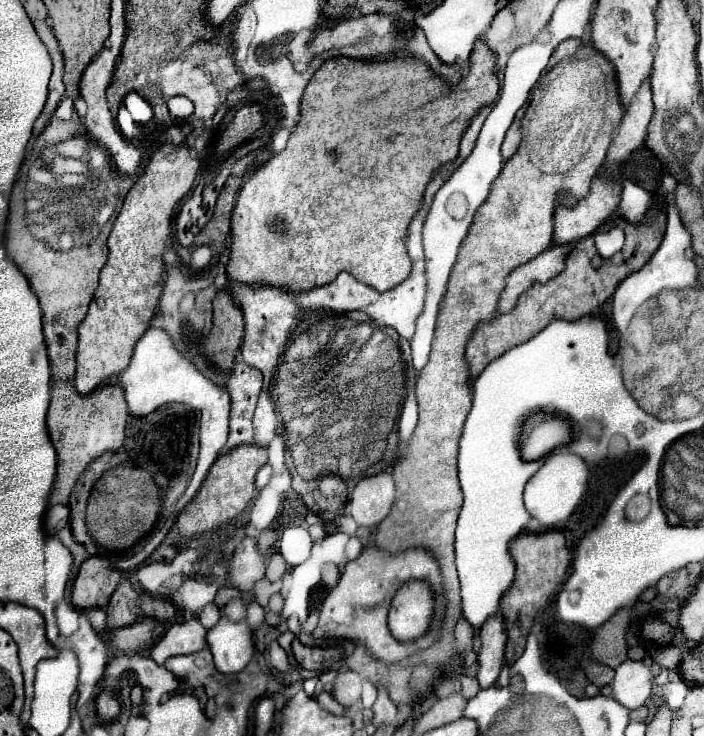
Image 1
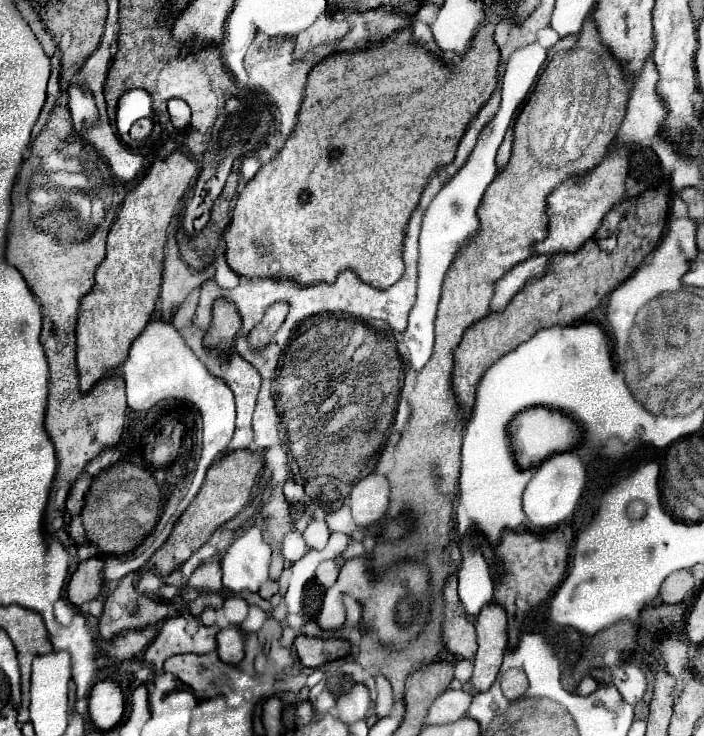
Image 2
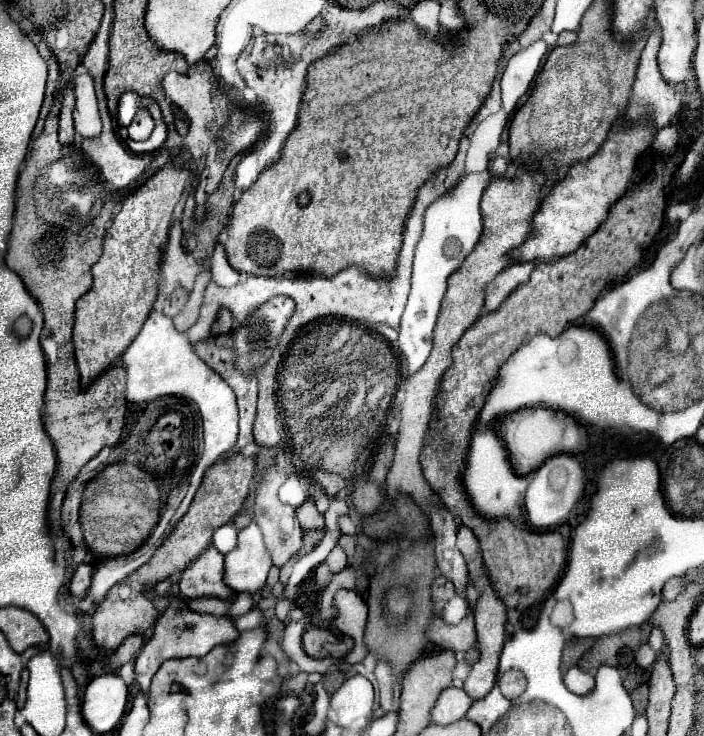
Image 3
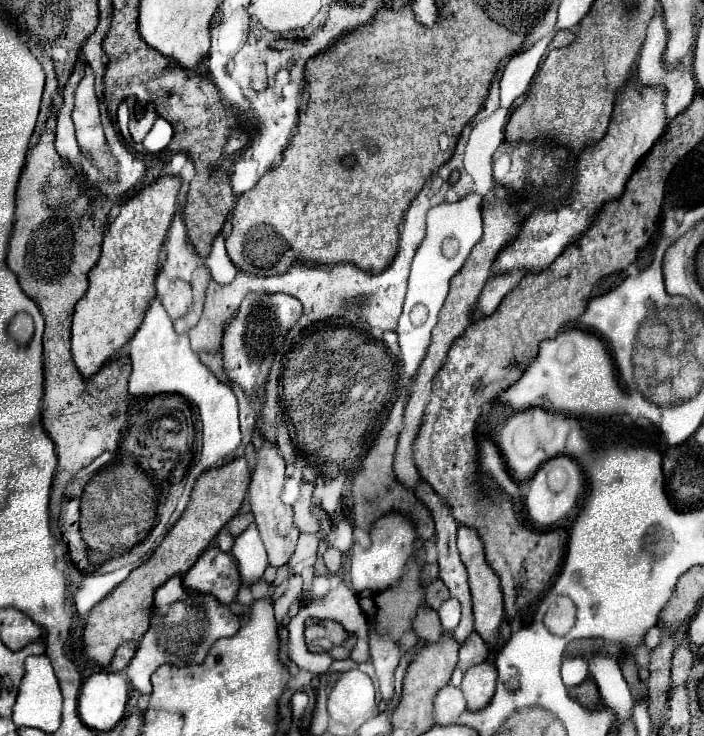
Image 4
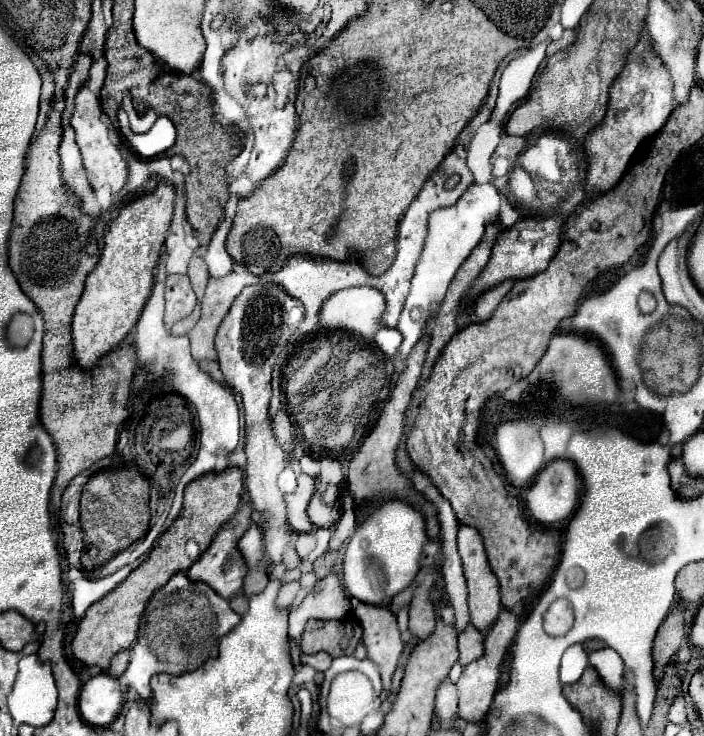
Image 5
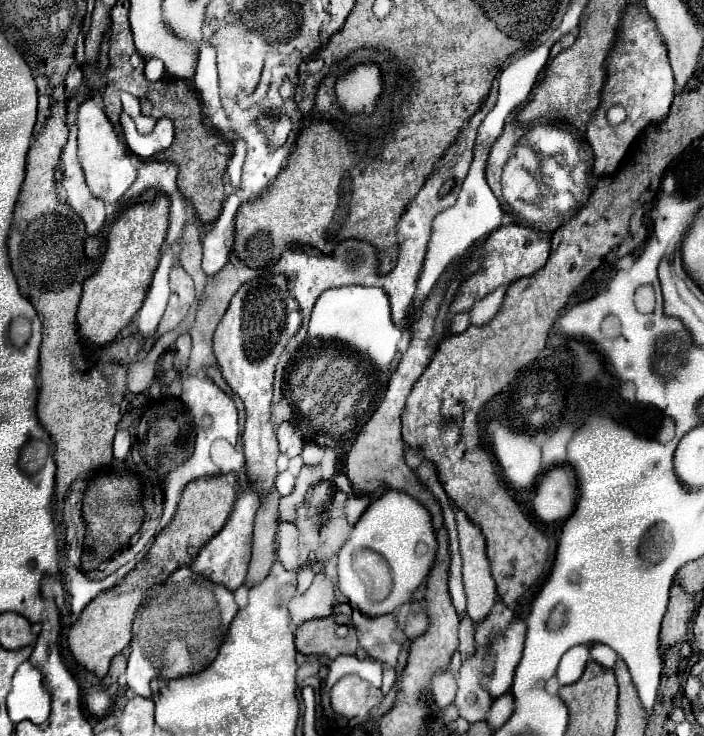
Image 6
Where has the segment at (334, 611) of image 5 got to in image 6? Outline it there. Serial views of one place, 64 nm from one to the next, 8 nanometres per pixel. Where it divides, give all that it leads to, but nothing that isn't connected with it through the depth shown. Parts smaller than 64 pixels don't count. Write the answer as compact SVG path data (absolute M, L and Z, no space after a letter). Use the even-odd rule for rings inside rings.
M316 574L312 586L304 594L300 594L288 602L292 628L296 630L306 620L332 614L332 608L338 604L336 596L334 596L334 588L336 586L332 580L328 580L324 574Z

